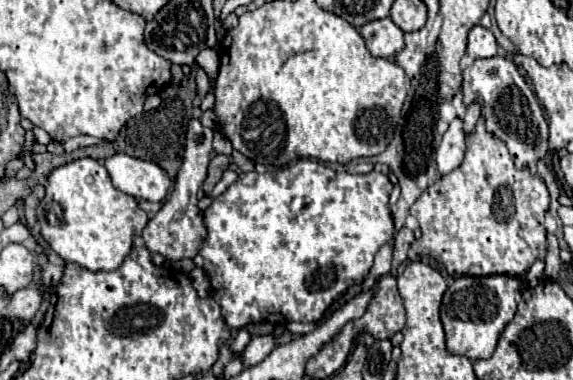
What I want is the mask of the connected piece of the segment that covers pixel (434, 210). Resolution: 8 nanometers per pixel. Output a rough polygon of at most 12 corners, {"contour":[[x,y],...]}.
{"contour":[[484,118],[410,214],[448,274],[546,256],[546,184]]}

